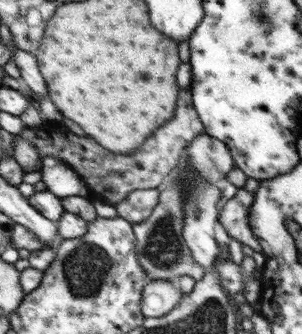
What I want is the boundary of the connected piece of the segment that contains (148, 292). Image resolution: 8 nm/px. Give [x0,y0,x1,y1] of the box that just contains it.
[140,281,183,318]

